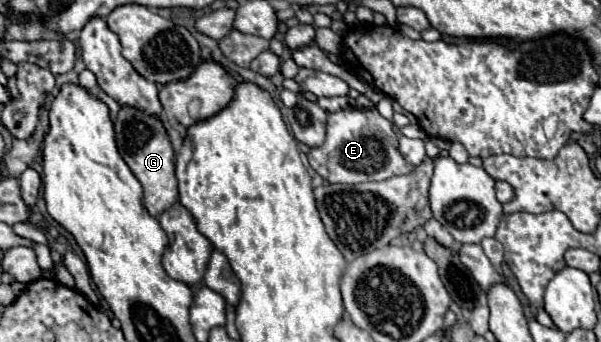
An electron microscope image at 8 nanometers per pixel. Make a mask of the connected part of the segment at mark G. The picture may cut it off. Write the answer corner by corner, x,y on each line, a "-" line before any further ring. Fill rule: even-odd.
122,107
114,123
114,129
116,129
116,143
122,159
126,161
126,165
132,169
132,173
144,187
144,207
152,217
162,215
178,201
178,187
174,175
174,151
164,123
156,121
154,117
138,109

